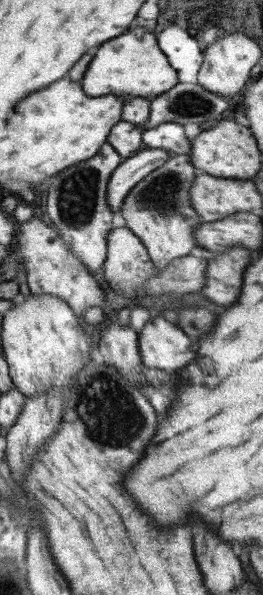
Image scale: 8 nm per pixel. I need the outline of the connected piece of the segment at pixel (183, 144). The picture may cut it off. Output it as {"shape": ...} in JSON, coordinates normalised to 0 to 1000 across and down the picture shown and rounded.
{"shape":[[[608,205],[582,215],[532,220],[548,249],[616,249],[639,257],[707,261],[719,239],[696,225],[696,210],[654,205]]]}

